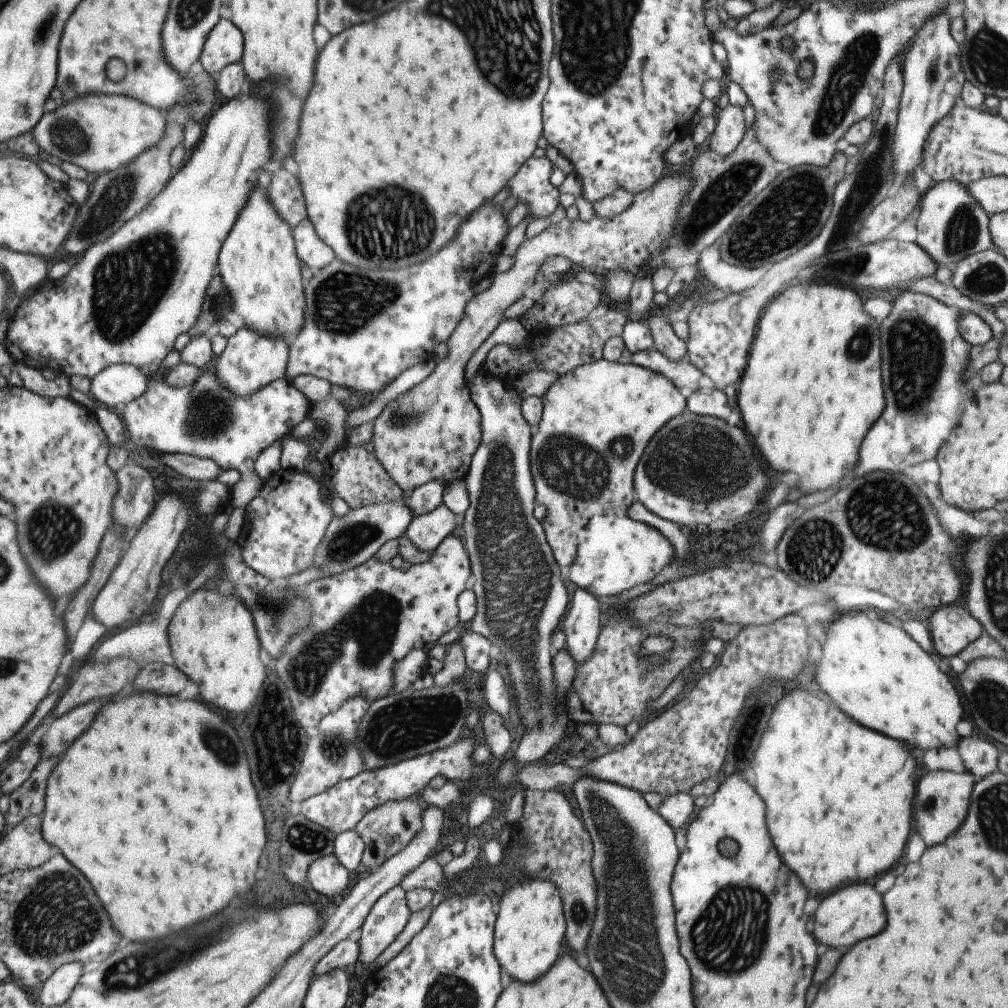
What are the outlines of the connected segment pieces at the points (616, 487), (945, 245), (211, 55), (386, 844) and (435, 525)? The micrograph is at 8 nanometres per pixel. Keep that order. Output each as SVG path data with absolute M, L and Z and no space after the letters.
M601 358L595 362L572 368L566 373L559 375L548 387L545 394L539 397L542 400L542 413L535 434L530 436L529 468L534 486L534 503L542 504L546 508L546 517L540 523L542 524L544 537L558 567L568 567L569 563L574 559L579 533L581 533L584 524L587 524L591 518L605 515L623 516L626 514L626 508L635 499L632 485L633 470L641 453L644 451L645 445L665 422L677 416L686 408L686 398L677 389L672 382L669 382L667 378L658 372L647 370L647 368L629 362L609 362Z
M945 179L927 188L920 198L916 220L917 243L937 266L952 267L970 254L993 249L988 231L989 215L977 204L964 183Z
M219 19L207 33L198 60L209 75L219 72L228 64L240 62L242 44L242 34L235 25Z
M415 798L384 802L381 806L366 812L354 828L364 844L360 858L363 866L374 870L390 856L405 848L421 828L421 813L422 810L416 804Z
M437 505L431 512L415 517L404 530L409 542L421 552L434 552L459 520L445 505Z

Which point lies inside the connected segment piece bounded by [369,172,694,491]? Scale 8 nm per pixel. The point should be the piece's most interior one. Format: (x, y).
(429, 433)

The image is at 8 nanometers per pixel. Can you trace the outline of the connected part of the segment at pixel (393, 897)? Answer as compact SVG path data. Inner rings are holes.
M395 890L387 897L379 897L359 927L359 932L361 932L361 934L359 934L360 938L357 941L358 955L356 960L358 960L361 965L369 965L374 961L381 952L383 952L385 947L389 947L394 936L397 936L397 933L401 932L401 929L405 926L409 915L410 912L403 899L402 893Z

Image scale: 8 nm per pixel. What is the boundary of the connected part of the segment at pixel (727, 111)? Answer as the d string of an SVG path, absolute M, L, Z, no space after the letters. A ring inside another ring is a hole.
M728 103L722 109L716 109L716 121L710 134L709 148L720 155L731 152L741 140L745 129L742 106Z

